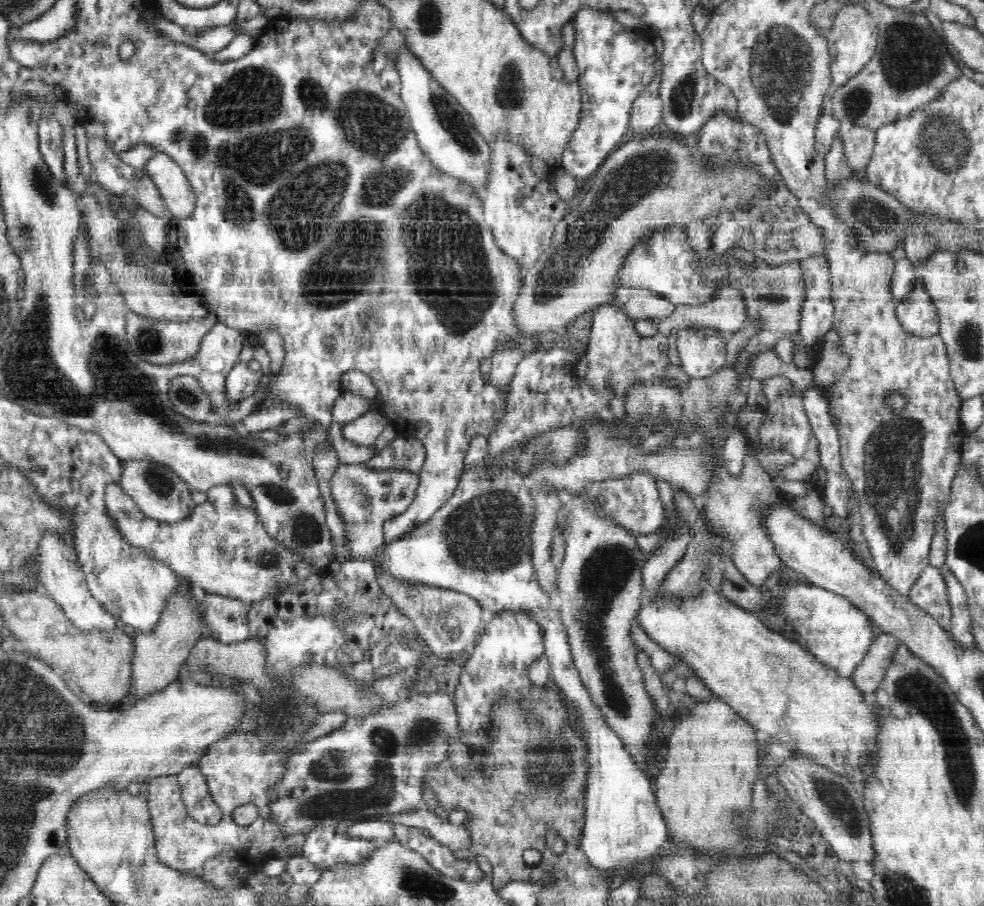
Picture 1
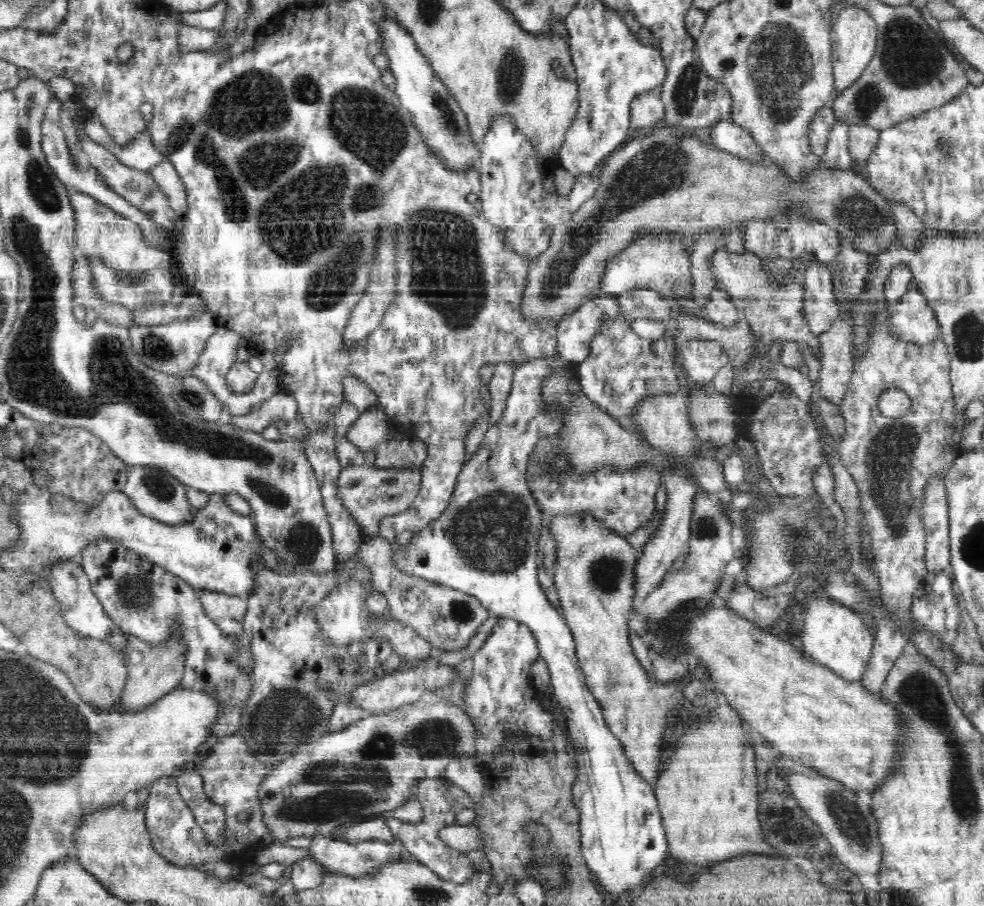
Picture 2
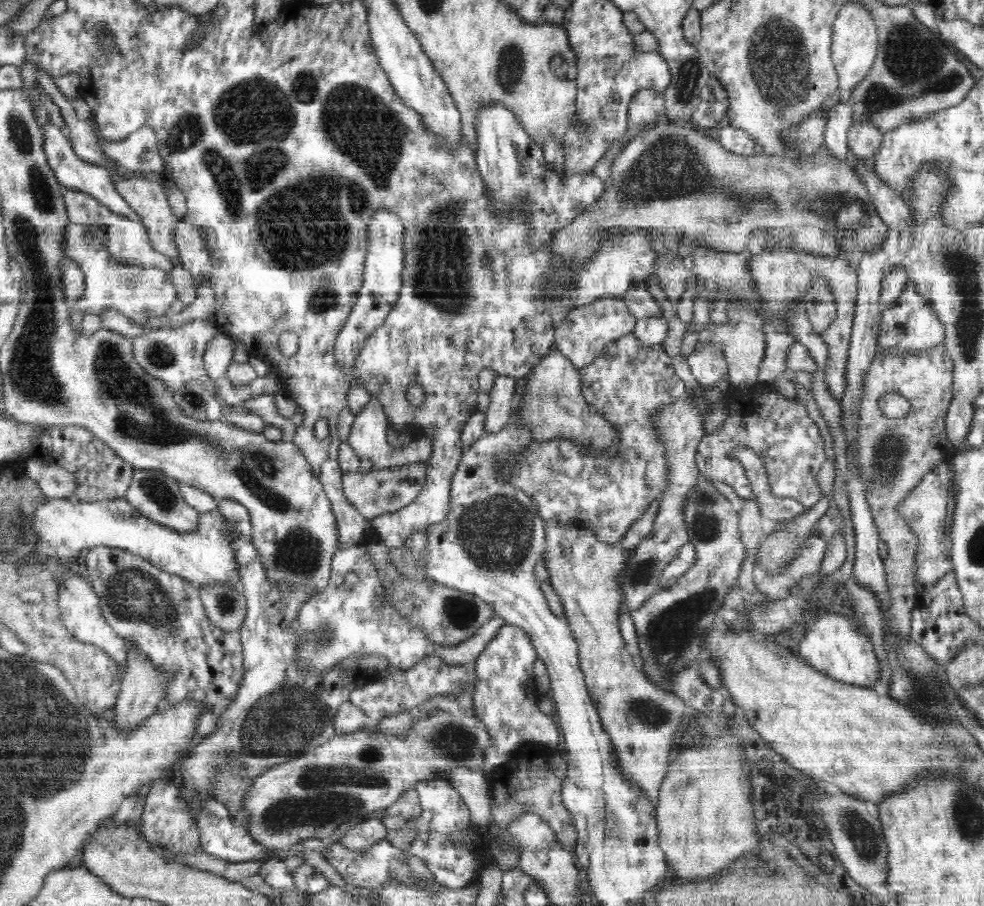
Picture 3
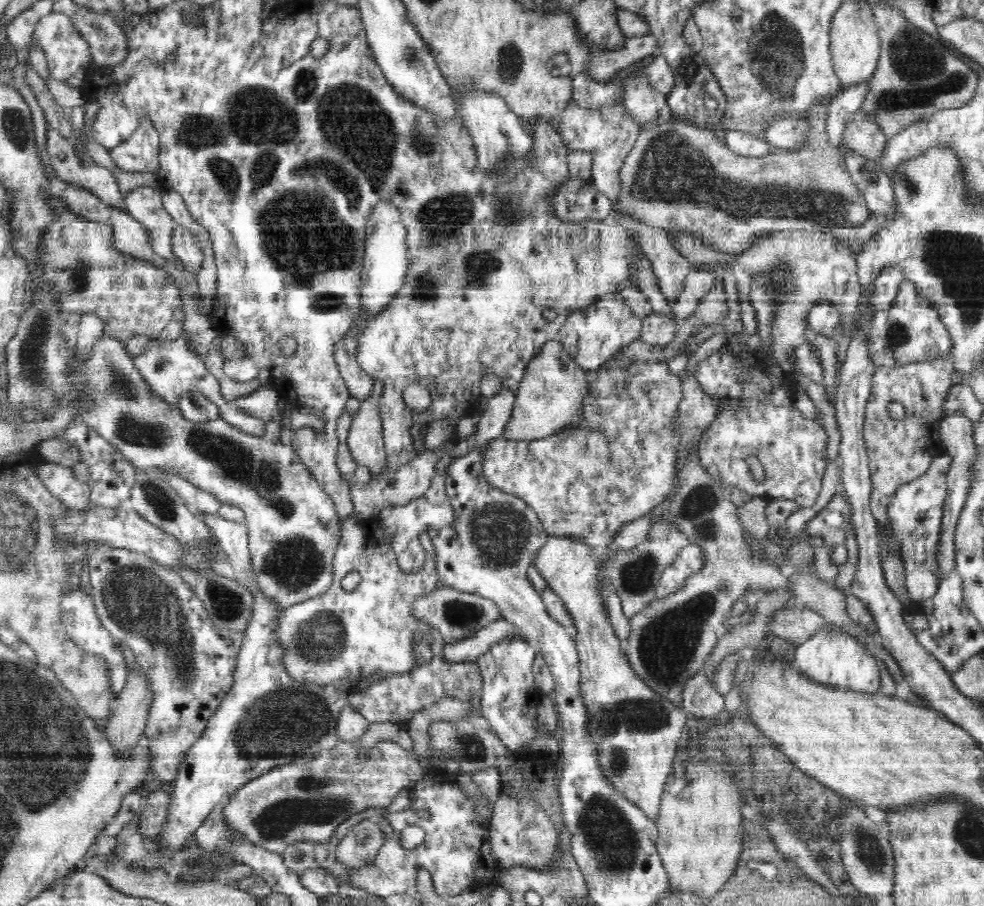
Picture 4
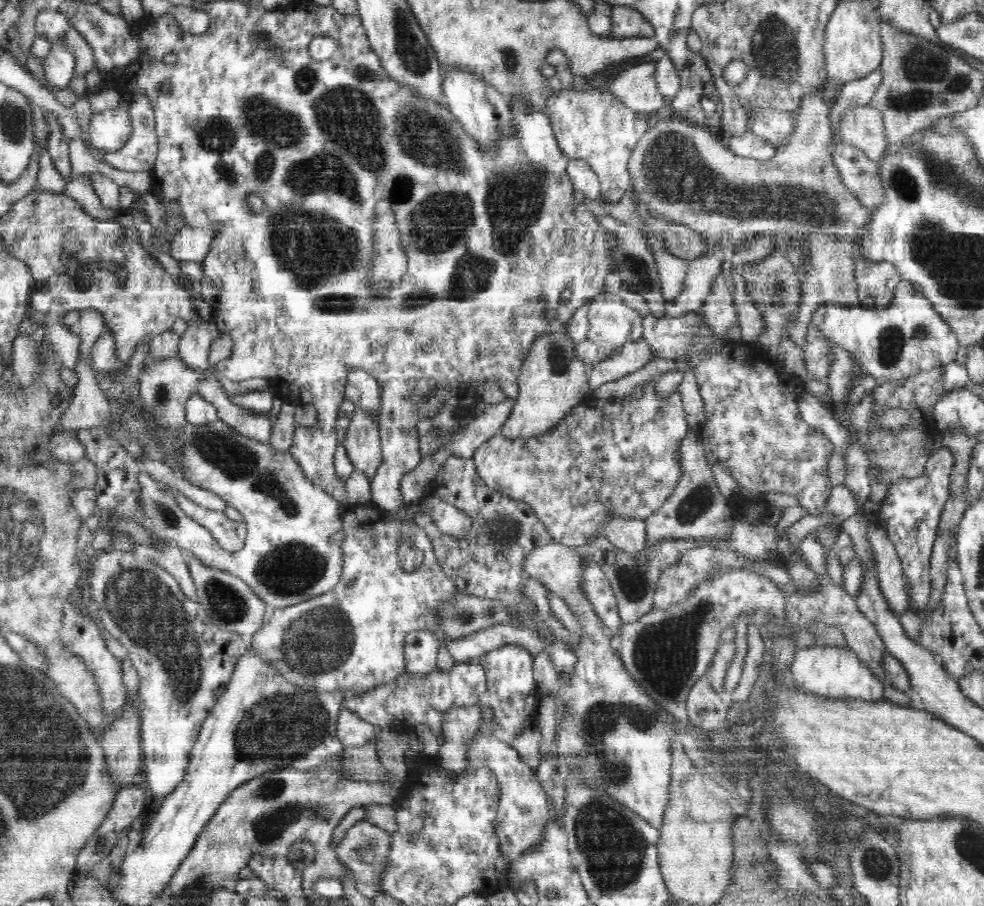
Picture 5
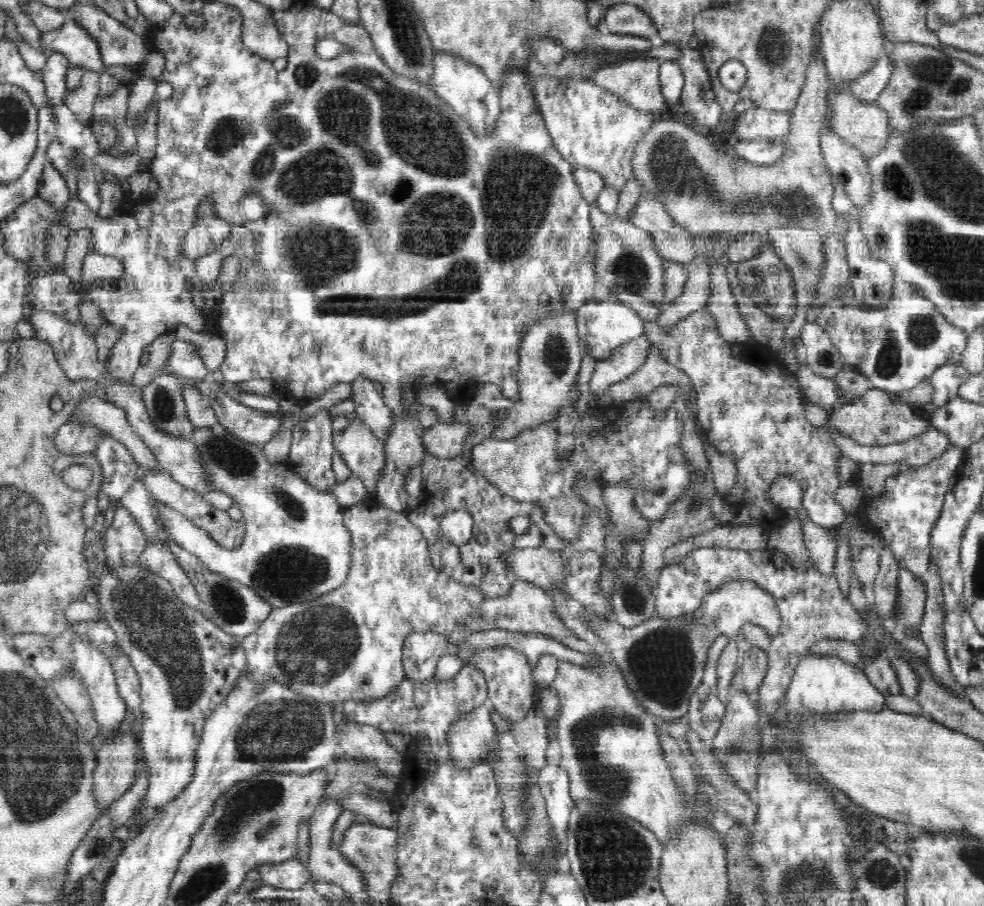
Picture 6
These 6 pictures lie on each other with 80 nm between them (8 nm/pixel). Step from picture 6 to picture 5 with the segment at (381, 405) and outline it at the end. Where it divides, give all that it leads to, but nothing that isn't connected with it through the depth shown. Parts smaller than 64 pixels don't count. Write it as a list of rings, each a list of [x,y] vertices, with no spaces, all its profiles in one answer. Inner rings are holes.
[[[348,368],[345,398],[357,407],[357,411],[370,415],[376,424],[381,416],[383,392],[378,389],[378,382],[362,368]]]

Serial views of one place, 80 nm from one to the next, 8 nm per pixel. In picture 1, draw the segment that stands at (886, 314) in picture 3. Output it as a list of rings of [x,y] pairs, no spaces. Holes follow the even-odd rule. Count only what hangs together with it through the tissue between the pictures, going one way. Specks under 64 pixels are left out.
[[[916,277],[910,294],[896,306],[896,319],[904,332],[918,337],[939,335],[939,320],[930,294],[923,288],[922,278]]]

